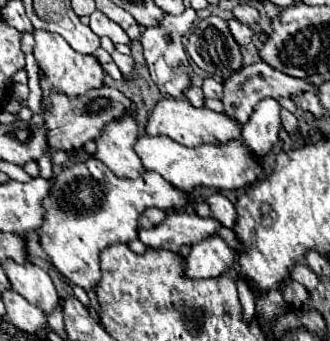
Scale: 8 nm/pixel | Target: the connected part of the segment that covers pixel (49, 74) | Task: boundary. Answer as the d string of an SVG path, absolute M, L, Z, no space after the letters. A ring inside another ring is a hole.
M46 30L34 32L36 46L34 46L34 58L38 64L38 70L42 72L40 88L42 88L42 106L48 104L50 92L62 92L66 96L84 96L92 88L100 88L104 84L104 70L96 56L92 54L80 54L70 48L70 44L60 36Z

